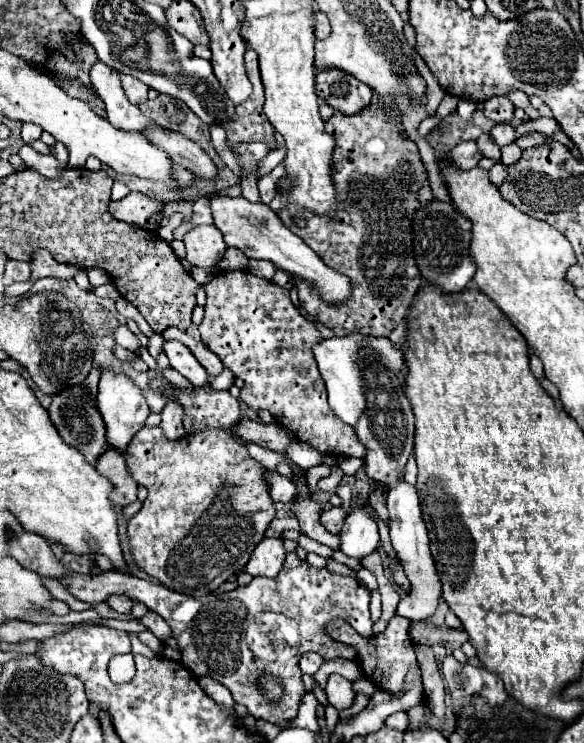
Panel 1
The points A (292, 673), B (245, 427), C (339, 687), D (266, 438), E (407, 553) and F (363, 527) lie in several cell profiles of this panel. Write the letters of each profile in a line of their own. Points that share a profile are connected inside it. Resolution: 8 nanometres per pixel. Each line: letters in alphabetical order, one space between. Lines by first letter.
A
B D
C
E
F

